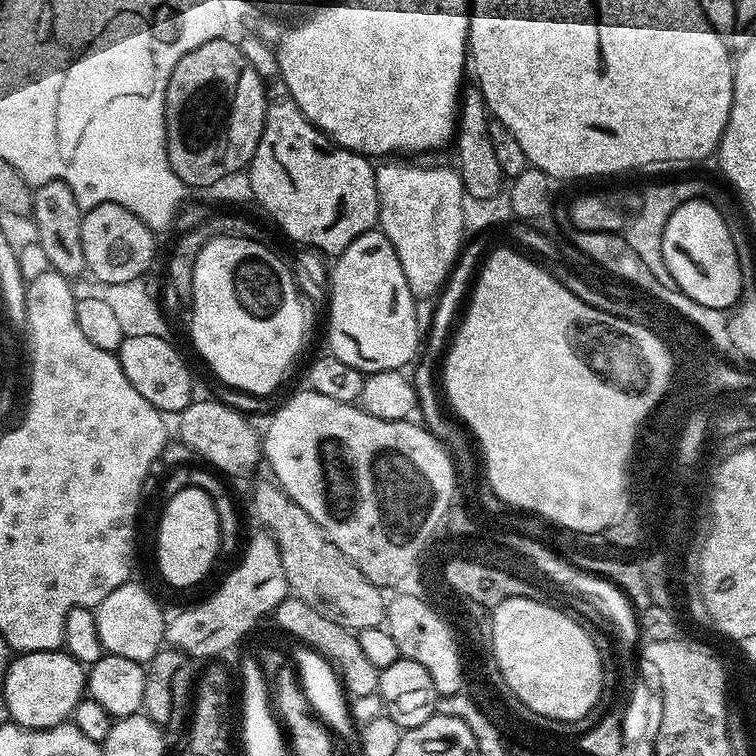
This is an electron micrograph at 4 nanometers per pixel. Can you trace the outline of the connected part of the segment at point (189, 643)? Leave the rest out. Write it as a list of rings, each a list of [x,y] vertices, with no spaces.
[[[259,535],[248,545],[243,545],[244,557],[241,558],[240,565],[221,582],[220,589],[209,600],[204,600],[167,621],[164,629],[167,647],[184,652],[196,662],[220,658],[224,651],[235,649],[235,644],[267,612],[268,615],[275,613],[276,607],[289,599],[290,589],[286,582],[286,570],[282,570],[282,554],[278,554],[278,546],[272,536]]]

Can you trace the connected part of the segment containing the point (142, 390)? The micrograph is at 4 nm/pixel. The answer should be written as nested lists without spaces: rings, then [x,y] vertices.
[[[151,335],[125,336],[118,353],[122,370],[126,378],[130,378],[130,386],[134,386],[150,406],[165,414],[184,412],[194,399],[192,372],[172,343],[171,339],[163,340]]]

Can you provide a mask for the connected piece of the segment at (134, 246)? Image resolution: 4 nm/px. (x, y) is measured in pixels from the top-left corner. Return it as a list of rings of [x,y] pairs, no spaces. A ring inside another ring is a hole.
[[[99,204],[87,209],[82,218],[82,254],[87,275],[108,284],[139,281],[139,276],[152,264],[156,256],[153,229],[147,228],[126,206]]]

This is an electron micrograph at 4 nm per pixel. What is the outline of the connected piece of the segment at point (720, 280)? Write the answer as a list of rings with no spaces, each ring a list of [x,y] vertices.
[[[708,198],[691,200],[678,206],[678,210],[670,214],[670,222],[666,222],[659,237],[660,252],[664,255],[664,264],[668,267],[669,274],[672,275],[671,283],[679,291],[709,310],[731,309],[741,299],[740,291],[744,288],[745,273],[739,264],[734,240],[727,228],[726,216],[710,201]]]

